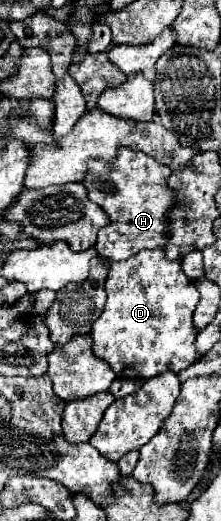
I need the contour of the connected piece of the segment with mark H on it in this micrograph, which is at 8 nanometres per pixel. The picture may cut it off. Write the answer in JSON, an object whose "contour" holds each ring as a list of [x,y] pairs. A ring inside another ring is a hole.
{"contour":[[[125,147],[117,153],[117,167],[101,167],[101,163],[89,163],[89,175],[85,177],[85,187],[89,199],[97,203],[111,219],[97,235],[95,249],[101,257],[109,261],[125,261],[141,249],[163,249],[169,243],[169,211],[177,203],[177,191],[167,185],[169,167]]]}

